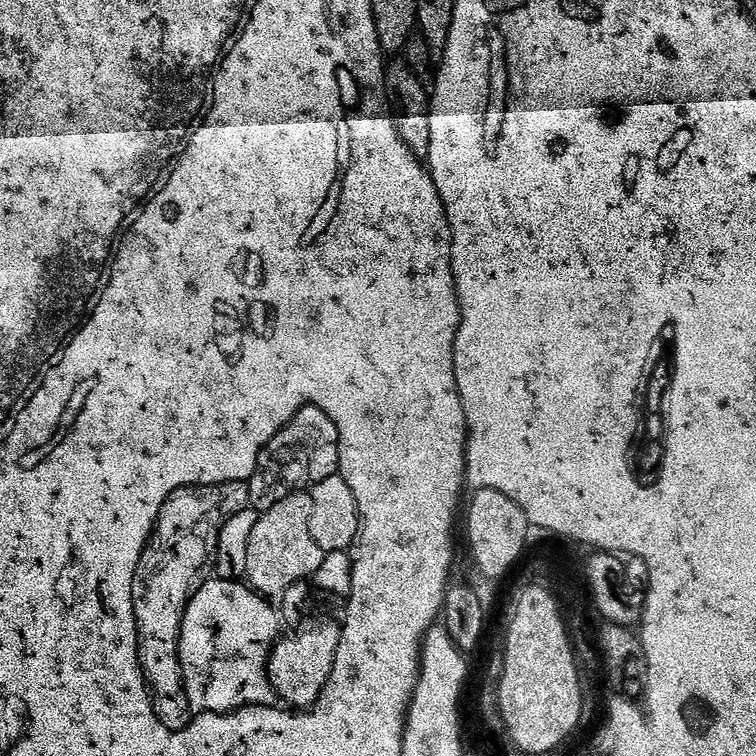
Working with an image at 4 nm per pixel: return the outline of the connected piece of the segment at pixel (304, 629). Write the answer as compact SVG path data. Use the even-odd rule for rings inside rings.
M311 615L301 621L289 634L283 635L279 652L272 662L272 677L281 692L282 698L290 704L307 704L316 696L324 677L331 668L332 654L335 652L337 639L337 622L321 620L319 615Z

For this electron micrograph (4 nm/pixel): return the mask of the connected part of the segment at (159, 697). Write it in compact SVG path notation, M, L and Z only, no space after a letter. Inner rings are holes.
M250 474L248 476L236 476L236 480L188 480L188 484L176 484L176 488L172 488L172 492L168 492L168 496L164 496L164 500L160 500L160 508L156 508L156 516L152 516L152 528L148 528L148 536L144 536L144 544L140 544L140 552L136 552L136 568L132 568L132 592L128 592L128 596L132 596L132 632L136 632L136 672L140 672L140 684L144 684L144 696L148 696L148 712L152 712L152 720L156 720L156 724L160 724L160 728L164 728L164 732L168 732L168 736L184 736L184 732L196 732L196 724L200 724L200 720L194 720L186 714L186 704L184 704L184 690L178 688L178 684L174 684L174 678L178 678L178 666L182 666L182 658L180 658L180 644L182 644L182 604L184 598L188 596L190 588L176 588L176 592L146 592L140 590L140 586L136 584L138 572L140 578L148 576L154 568L156 568L156 560L160 560L162 554L162 546L160 546L160 526L162 522L170 522L170 526L164 530L162 526L162 540L168 540L168 548L166 552L172 554L174 548L174 530L176 530L176 540L180 540L180 536L186 534L186 528L190 526L190 530L198 530L200 526L204 526L206 522L212 528L228 528L228 522L234 520L238 514L246 514L246 506L250 504L250 494L248 494L248 482L250 482Z

